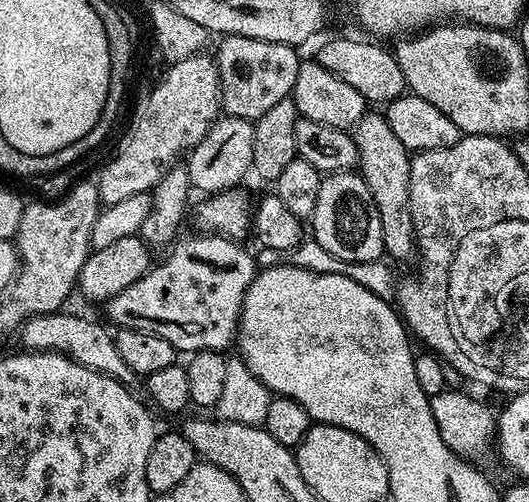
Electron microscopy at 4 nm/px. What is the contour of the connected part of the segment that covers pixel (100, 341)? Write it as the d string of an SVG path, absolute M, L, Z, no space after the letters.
M67 312L35 315L24 321L17 330L17 338L23 344L20 346L32 353L60 353L63 357L72 357L77 363L109 375L125 386L134 386L137 374L133 367L125 363L125 359L121 359L121 355L117 355L117 343L112 330L107 330L99 321L90 321L87 317L78 317L75 313Z

